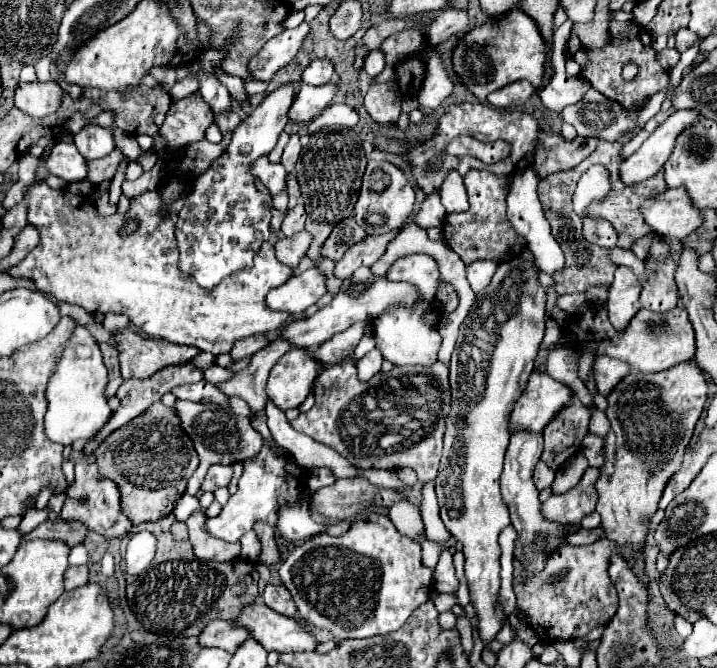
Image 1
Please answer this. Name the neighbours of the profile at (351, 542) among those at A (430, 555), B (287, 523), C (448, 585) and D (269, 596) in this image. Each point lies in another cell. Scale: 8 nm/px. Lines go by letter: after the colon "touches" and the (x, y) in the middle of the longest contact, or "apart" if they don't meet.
A: touches (421, 557)
B: touches (326, 533)
C: touches (432, 579)
D: touches (292, 598)

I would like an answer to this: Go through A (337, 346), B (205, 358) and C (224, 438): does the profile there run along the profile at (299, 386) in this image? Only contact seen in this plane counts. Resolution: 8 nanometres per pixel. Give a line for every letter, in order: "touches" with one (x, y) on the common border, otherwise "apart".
A: touches (317, 358)
B: apart
C: apart

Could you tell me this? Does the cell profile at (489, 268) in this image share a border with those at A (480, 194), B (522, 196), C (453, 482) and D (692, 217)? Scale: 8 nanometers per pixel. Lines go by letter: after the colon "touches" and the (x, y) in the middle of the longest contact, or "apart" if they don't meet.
A: touches (483, 260)
B: apart
C: touches (490, 280)
D: apart

